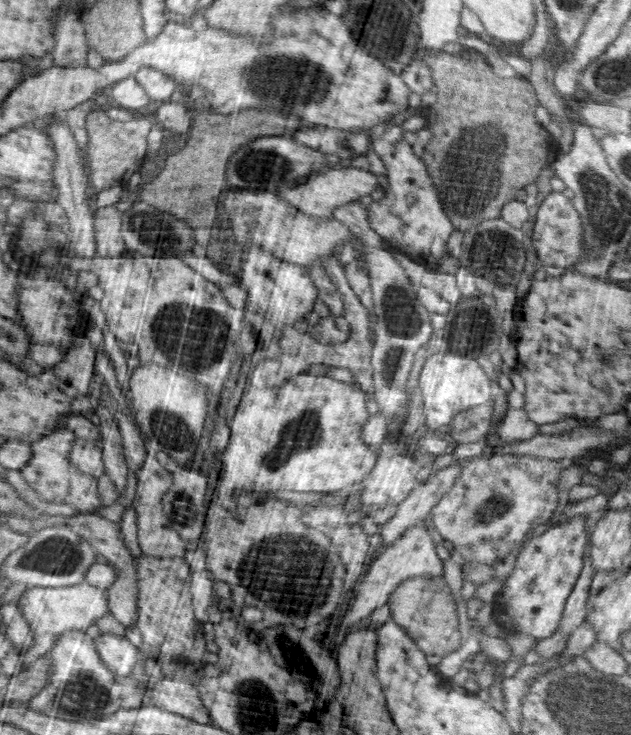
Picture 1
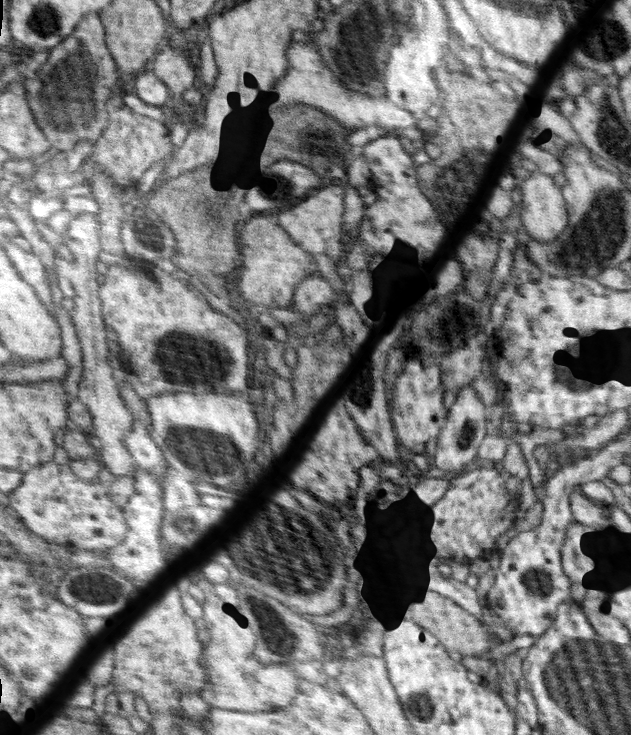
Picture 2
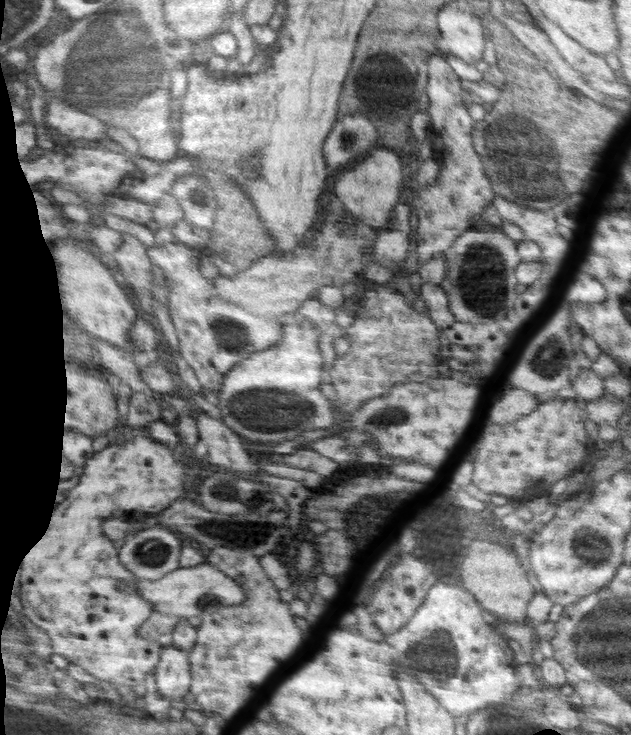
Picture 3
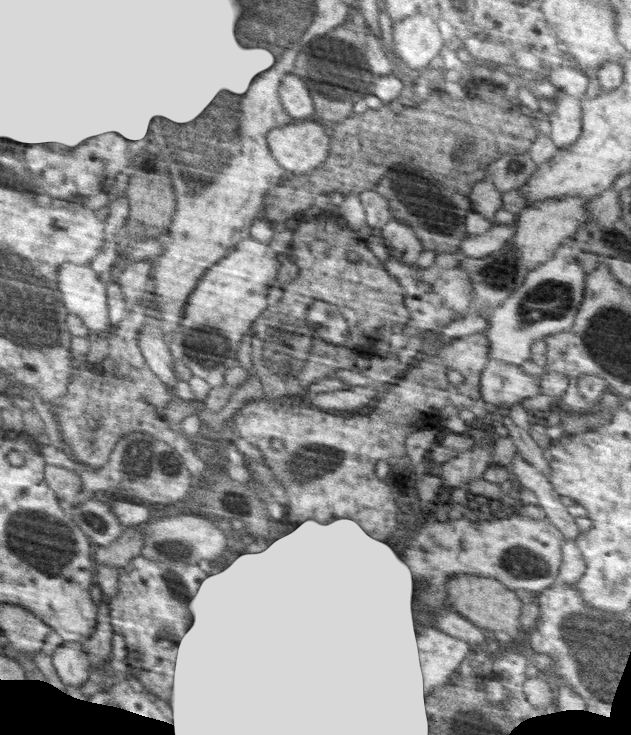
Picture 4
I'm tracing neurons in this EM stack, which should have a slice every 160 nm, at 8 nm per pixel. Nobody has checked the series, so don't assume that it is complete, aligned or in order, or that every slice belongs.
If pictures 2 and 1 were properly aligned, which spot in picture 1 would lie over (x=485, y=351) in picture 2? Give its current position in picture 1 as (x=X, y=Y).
(x=511, y=345)

